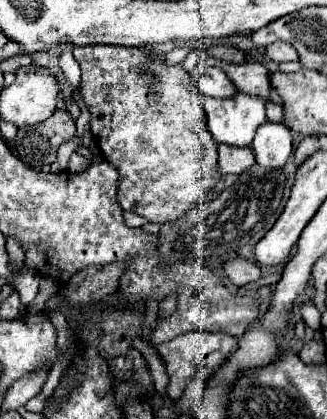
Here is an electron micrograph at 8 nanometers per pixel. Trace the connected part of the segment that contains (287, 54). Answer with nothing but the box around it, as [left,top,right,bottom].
[265,41,297,63]

